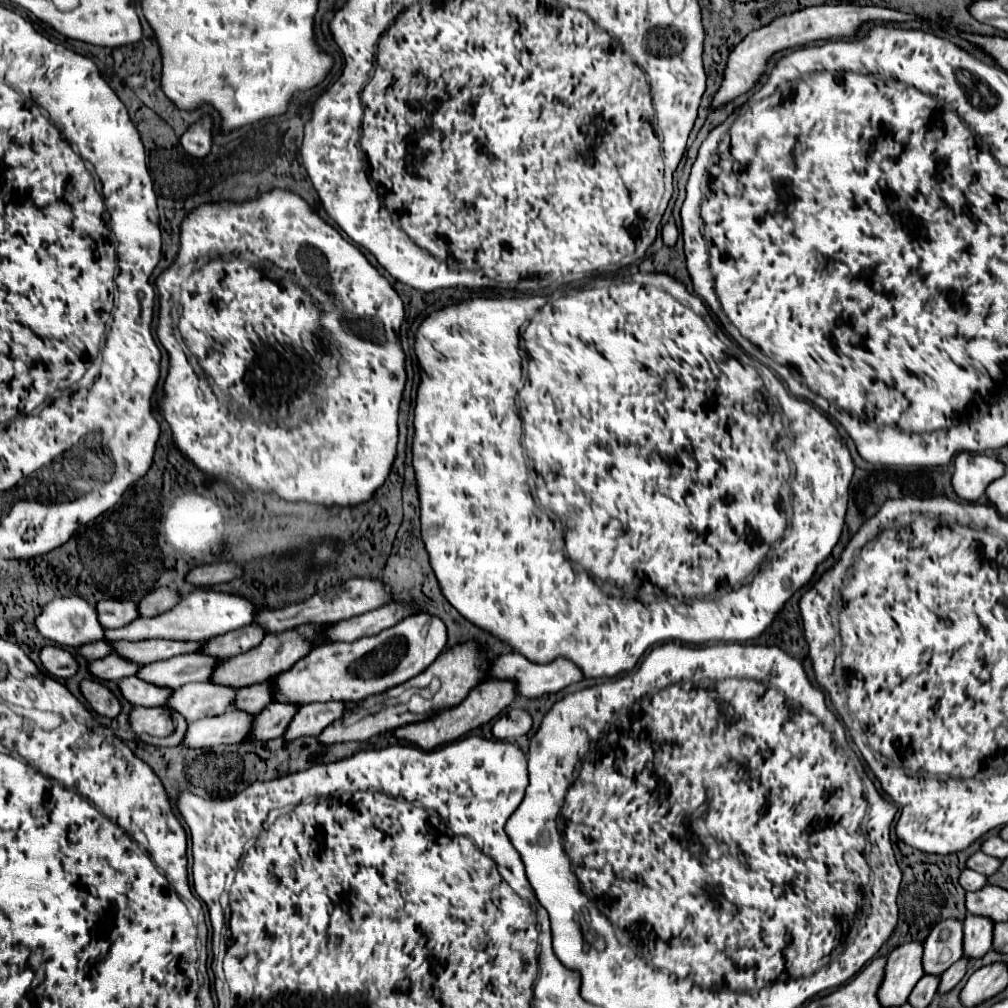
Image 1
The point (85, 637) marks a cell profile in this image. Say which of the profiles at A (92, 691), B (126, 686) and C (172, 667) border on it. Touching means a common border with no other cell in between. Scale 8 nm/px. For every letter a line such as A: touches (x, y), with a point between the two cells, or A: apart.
A: apart
B: apart
C: apart

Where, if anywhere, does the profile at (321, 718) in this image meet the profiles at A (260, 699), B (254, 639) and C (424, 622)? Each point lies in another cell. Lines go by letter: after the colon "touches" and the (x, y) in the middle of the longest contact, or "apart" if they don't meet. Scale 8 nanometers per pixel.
A: apart
B: apart
C: touches (324, 701)

